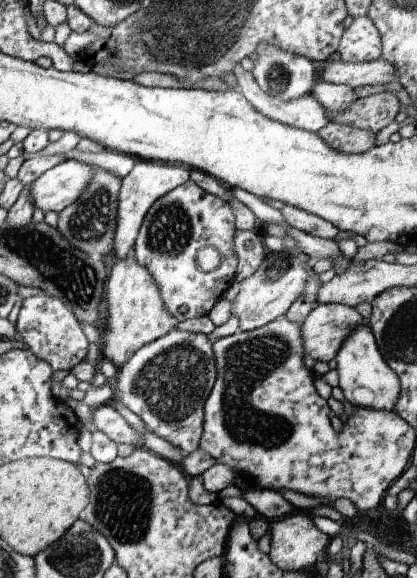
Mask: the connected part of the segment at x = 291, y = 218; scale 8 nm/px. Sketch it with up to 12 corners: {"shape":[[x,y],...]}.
{"shape":[[287,205],[287,225],[320,238],[335,239],[340,229],[318,215]]}

